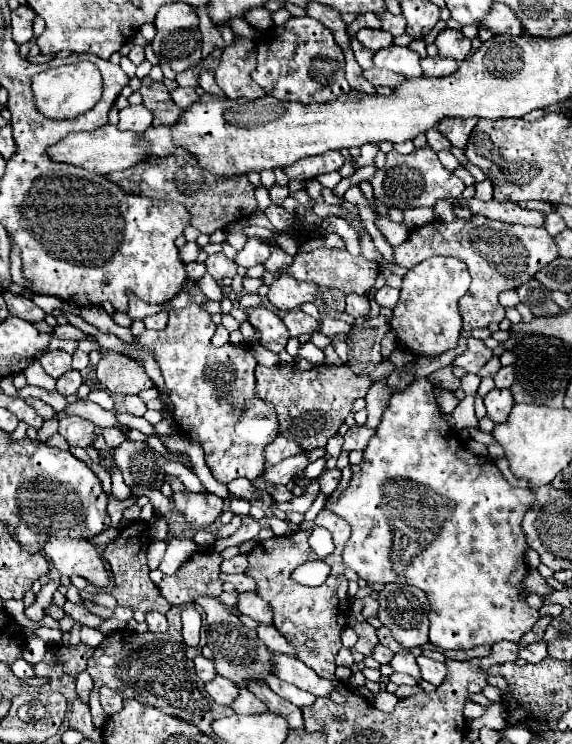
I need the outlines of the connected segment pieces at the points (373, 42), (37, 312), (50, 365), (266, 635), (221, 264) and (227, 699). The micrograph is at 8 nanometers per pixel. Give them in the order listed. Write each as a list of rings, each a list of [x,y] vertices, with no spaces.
[[[361,29],[357,33],[357,39],[371,51],[379,51],[379,49],[389,47],[393,43],[391,33],[383,31],[383,29]]]
[[[5,293],[5,301],[9,305],[9,313],[15,315],[15,317],[21,317],[21,319],[27,319],[31,323],[37,323],[37,321],[43,321],[45,319],[45,311],[39,309],[31,299],[27,297],[19,297],[19,295],[13,295],[13,293]]]
[[[55,349],[55,351],[47,351],[39,359],[39,363],[41,363],[41,367],[45,369],[47,375],[57,379],[59,375],[63,375],[63,373],[67,373],[71,369],[71,355],[61,351],[61,349]]]
[[[259,625],[259,627],[257,627],[257,635],[259,635],[259,639],[261,639],[269,649],[279,651],[279,653],[287,653],[287,655],[295,657],[295,647],[293,647],[289,641],[285,641],[285,637],[283,637],[273,625]]]
[[[215,253],[215,255],[209,255],[207,257],[207,273],[215,279],[215,281],[221,281],[221,279],[233,279],[237,275],[237,265],[227,259],[223,253]]]
[[[219,675],[213,681],[205,683],[205,689],[211,695],[211,699],[215,703],[221,703],[221,705],[231,705],[233,699],[239,695],[239,687],[233,685],[229,679],[219,677]]]

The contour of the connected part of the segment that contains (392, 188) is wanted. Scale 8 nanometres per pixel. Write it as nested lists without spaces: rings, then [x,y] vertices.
[[[431,147],[415,149],[409,155],[391,151],[387,155],[385,169],[375,173],[375,177],[371,179],[371,185],[373,185],[375,199],[387,203],[387,207],[397,207],[403,211],[411,207],[433,207],[435,201],[439,199],[457,199],[465,189],[463,181],[441,165],[441,161],[437,159],[437,153]]]

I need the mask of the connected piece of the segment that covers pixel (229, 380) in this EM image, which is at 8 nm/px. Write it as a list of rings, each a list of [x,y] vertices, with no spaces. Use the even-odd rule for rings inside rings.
[[[193,303],[185,309],[171,309],[167,327],[141,333],[137,347],[141,351],[153,349],[149,353],[163,373],[173,401],[173,417],[193,441],[201,443],[213,477],[221,483],[237,477],[257,479],[265,467],[263,449],[277,437],[279,421],[271,403],[255,397],[253,369],[257,361],[249,347],[233,343],[213,347],[211,335],[211,315]]]

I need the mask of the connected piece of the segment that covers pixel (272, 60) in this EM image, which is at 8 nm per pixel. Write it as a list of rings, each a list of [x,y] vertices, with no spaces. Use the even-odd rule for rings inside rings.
[[[291,17],[285,25],[265,31],[257,45],[257,67],[251,79],[259,83],[267,95],[283,101],[327,103],[347,93],[343,51],[335,43],[331,31],[311,17]]]

